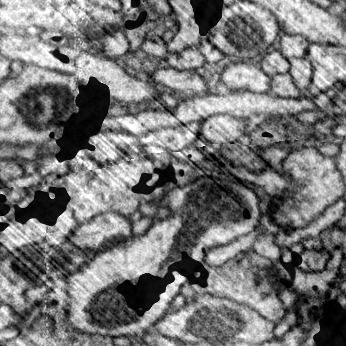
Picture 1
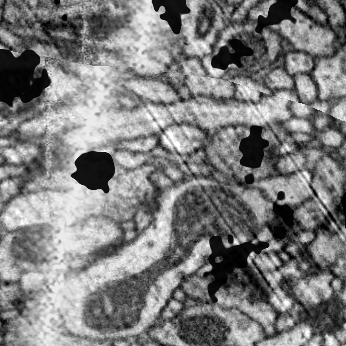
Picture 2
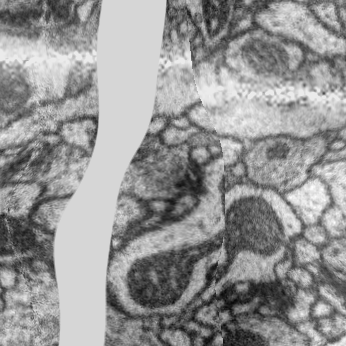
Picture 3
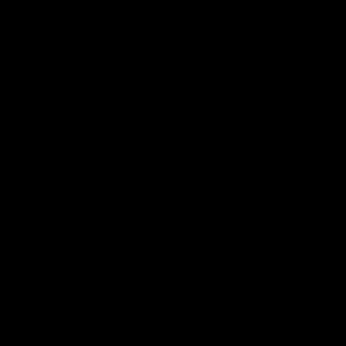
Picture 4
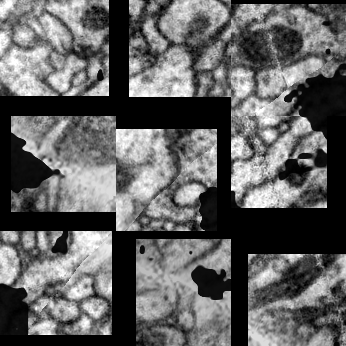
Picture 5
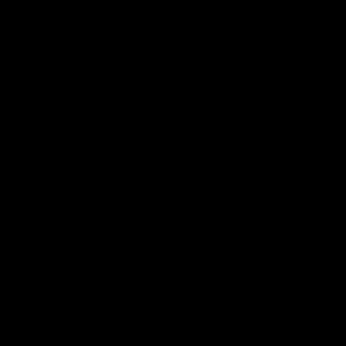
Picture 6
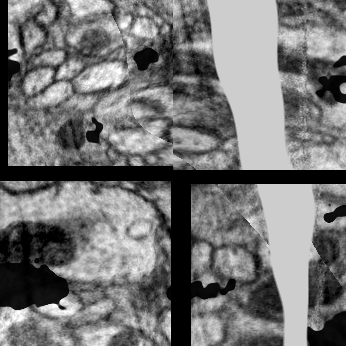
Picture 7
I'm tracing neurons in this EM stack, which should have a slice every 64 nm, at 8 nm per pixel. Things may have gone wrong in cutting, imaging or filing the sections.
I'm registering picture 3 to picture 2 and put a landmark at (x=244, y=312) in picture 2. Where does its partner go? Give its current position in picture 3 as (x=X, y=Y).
(x=290, y=325)

